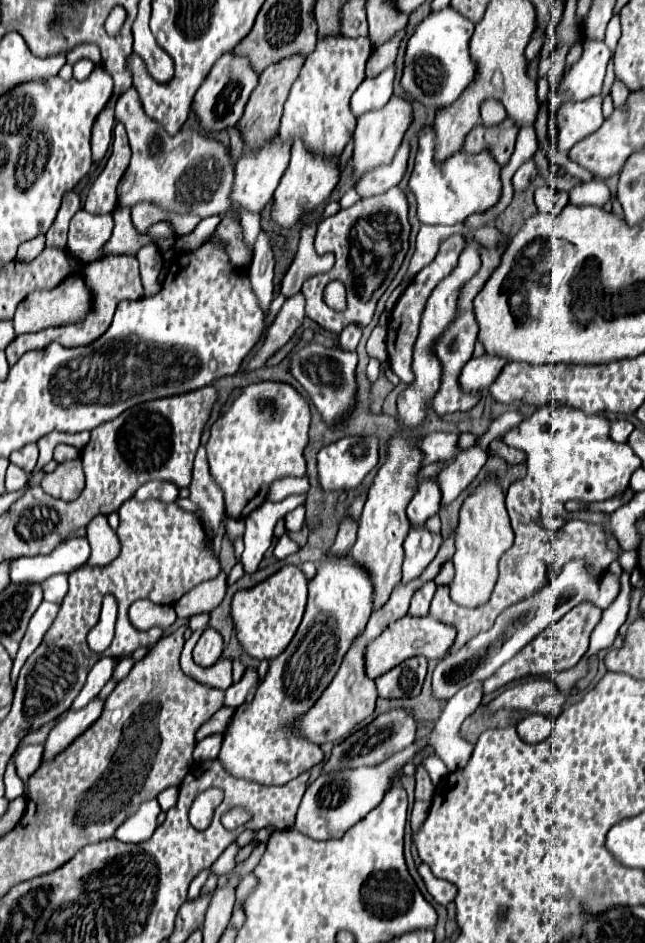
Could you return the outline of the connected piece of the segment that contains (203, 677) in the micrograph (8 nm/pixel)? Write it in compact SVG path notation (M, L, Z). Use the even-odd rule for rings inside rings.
M194 631L192 637L184 643L182 657L180 657L182 671L188 677L196 679L198 683L204 683L204 685L210 685L210 687L226 691L232 685L232 663L230 661L218 661L218 663L214 663L212 667L206 669L206 667L198 667L194 663L194 659L192 659L192 649L194 649L200 635L202 635L202 631Z

